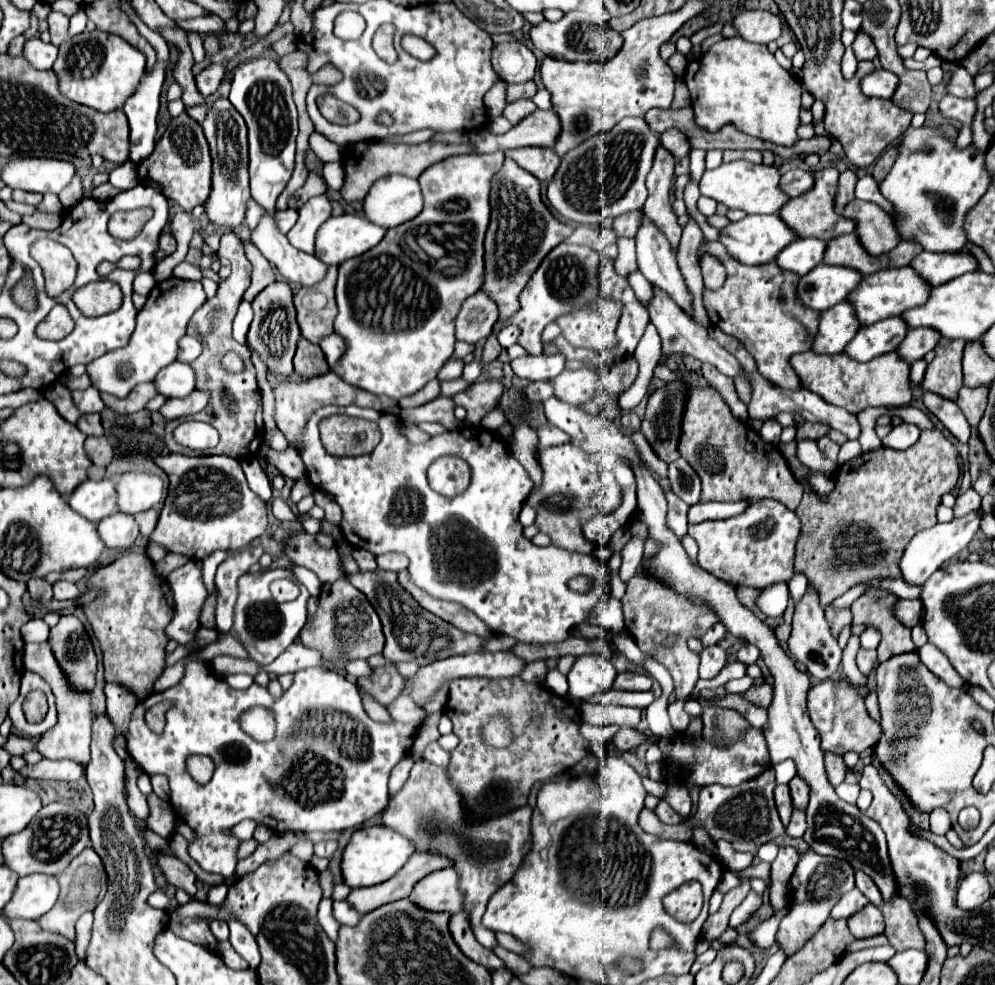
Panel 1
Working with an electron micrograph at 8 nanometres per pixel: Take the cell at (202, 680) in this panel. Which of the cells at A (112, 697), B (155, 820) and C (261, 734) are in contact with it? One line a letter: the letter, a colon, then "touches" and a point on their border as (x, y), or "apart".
A: touches (130, 718)
B: touches (173, 809)
C: touches (252, 736)

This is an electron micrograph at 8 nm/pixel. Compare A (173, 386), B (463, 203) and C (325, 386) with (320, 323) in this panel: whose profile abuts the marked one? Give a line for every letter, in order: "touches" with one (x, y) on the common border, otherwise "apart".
A: apart
B: touches (335, 299)
C: apart

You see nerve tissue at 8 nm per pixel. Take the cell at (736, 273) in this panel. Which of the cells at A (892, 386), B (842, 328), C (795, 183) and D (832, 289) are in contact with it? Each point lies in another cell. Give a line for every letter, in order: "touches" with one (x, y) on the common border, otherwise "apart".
A: touches (794, 368)
B: touches (816, 331)
C: apart
D: touches (800, 299)

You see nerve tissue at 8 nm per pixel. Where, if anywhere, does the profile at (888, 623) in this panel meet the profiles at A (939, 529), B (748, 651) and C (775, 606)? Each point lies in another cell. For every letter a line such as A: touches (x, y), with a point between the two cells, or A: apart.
A: touches (879, 588)
B: apart
C: apart

